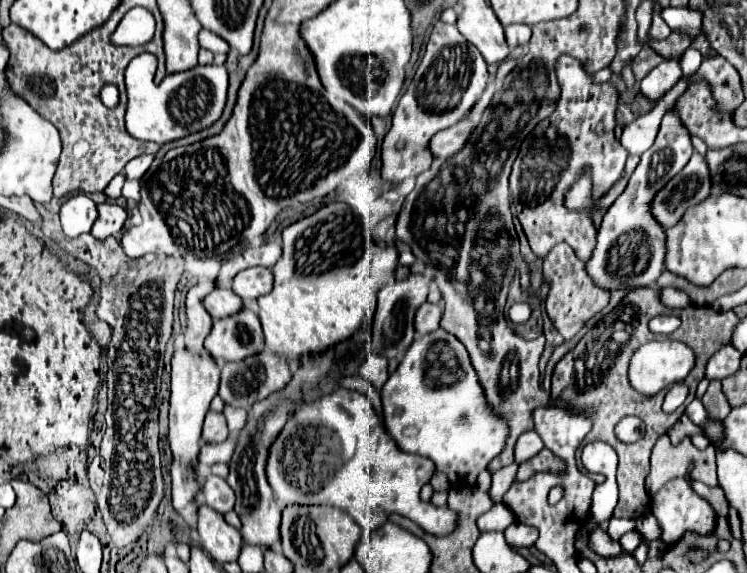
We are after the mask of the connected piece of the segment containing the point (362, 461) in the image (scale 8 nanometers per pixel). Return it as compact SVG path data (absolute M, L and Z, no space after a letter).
M341 388L341 392L333 392L331 396L323 396L313 404L303 404L297 414L285 424L279 438L271 446L271 454L267 460L267 478L269 484L283 506L287 504L329 504L345 510L353 520L361 524L365 532L371 532L375 526L383 524L383 514L397 512L401 516L417 522L425 532L433 536L445 536L453 532L459 524L459 514L451 508L437 508L431 502L423 502L419 498L419 490L423 484L431 480L435 466L431 460L407 454L397 448L395 440L387 434L383 424L379 422L369 398L359 390Z

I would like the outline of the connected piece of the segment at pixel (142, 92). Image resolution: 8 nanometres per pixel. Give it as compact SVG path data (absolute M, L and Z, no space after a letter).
M142 53L135 57L129 64L129 68L125 70L125 84L127 84L127 94L129 94L129 108L125 114L125 124L127 124L127 132L133 138L165 144L181 136L187 136L191 132L199 132L211 126L221 116L225 98L227 98L227 78L229 78L225 66L197 64L195 68L185 70L181 74L179 72L167 74L161 84L155 84L153 81L157 59L154 55L152 57L148 55L150 53Z

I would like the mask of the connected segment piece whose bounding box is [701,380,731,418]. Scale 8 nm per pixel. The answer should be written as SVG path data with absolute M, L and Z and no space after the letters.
M715 380L715 382L709 384L709 388L707 388L705 396L701 398L701 402L705 404L705 408L707 408L707 412L711 416L725 418L729 414L729 410L731 410L729 404L727 404L727 400L725 400L725 396L723 396L723 392L721 392L721 382L719 380Z

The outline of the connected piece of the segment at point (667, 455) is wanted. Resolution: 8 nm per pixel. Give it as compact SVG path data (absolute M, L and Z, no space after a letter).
M669 434L659 436L651 452L650 473L645 480L650 496L653 497L667 480L687 474L709 486L717 486L715 450L697 450L689 436L685 436L677 446L671 444Z

